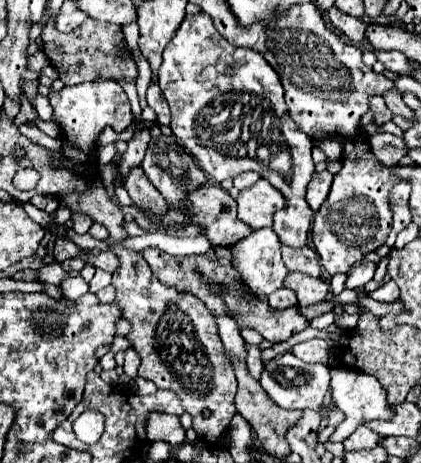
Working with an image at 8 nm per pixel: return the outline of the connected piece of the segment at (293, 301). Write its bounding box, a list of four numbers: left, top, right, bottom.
[267,287,297,309]

